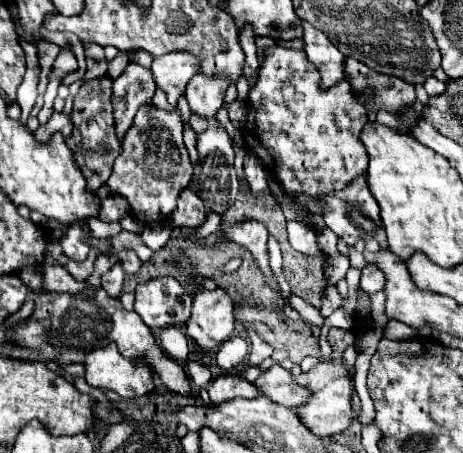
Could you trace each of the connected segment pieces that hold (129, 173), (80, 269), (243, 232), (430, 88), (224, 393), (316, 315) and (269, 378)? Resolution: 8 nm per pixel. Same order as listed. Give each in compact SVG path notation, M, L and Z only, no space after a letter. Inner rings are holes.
M142 105L134 117L134 125L124 137L122 153L114 161L114 169L106 185L112 193L128 199L134 217L144 225L166 219L174 211L180 191L190 185L192 161L182 133L184 121L180 111L164 111L156 105Z
M90 251L90 255L88 255L86 261L82 261L82 263L68 261L68 263L66 263L66 269L74 275L74 279L84 281L84 279L88 279L88 275L92 275L92 271L94 271L94 261L96 261L96 251Z
M246 221L246 223L236 223L236 225L222 225L222 231L224 231L226 239L230 239L230 241L240 243L244 239L244 243L240 243L240 245L244 245L252 251L262 273L266 275L266 279L270 283L272 269L268 265L268 251L266 251L268 231L266 231L266 227L258 221Z
M430 77L426 83L424 83L424 89L428 93L428 97L436 97L436 95L442 95L446 91L446 85L434 77Z
M222 373L208 385L208 395L214 405L220 405L224 401L232 401L236 397L254 399L258 397L258 391L254 391L254 385L248 383L238 373Z
M290 295L290 303L292 303L292 307L300 313L300 317L302 317L304 321L308 321L308 323L312 323L312 325L318 325L318 327L324 325L326 319L322 317L322 313L320 313L316 307L308 305L304 299L300 299L300 297L296 297L296 295Z
M272 365L268 371L264 371L254 385L276 405L282 407L298 407L298 403L306 401L306 391L302 387L294 387L290 371Z

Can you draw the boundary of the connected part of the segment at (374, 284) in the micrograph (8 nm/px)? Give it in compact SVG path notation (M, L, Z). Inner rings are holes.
M366 265L362 269L362 277L360 277L360 287L368 293L376 293L376 291L382 291L384 289L384 283L386 283L386 277L384 273L374 267L374 265Z

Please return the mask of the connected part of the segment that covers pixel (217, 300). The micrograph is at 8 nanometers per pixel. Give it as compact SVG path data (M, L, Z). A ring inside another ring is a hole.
M198 289L194 293L194 307L192 307L192 317L186 321L186 337L192 339L198 347L198 351L208 353L216 349L220 343L230 339L234 331L234 303L226 295L226 291L216 289L216 291L206 291Z

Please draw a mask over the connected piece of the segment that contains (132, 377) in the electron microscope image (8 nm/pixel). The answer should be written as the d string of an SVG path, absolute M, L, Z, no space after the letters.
M106 345L90 351L84 357L86 383L98 389L116 391L124 399L142 397L154 389L152 371L142 363L128 361L116 345Z

